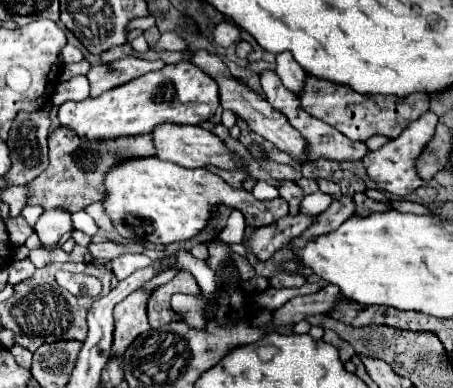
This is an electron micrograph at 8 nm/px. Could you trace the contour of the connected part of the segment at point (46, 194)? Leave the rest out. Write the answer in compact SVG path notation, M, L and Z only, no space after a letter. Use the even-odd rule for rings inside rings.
M64 126L56 128L48 136L48 148L50 148L50 166L32 184L28 184L32 192L30 204L40 204L44 206L44 210L62 208L68 212L78 212L84 210L88 204L104 200L104 174L116 162L124 162L124 158L156 156L150 134L112 138L104 142L86 142L86 138L80 138L74 130L68 130Z

